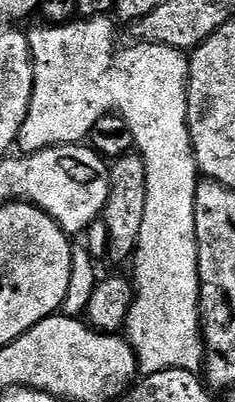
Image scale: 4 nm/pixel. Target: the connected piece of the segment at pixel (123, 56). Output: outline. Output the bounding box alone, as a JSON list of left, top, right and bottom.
[16,16,204,374]

